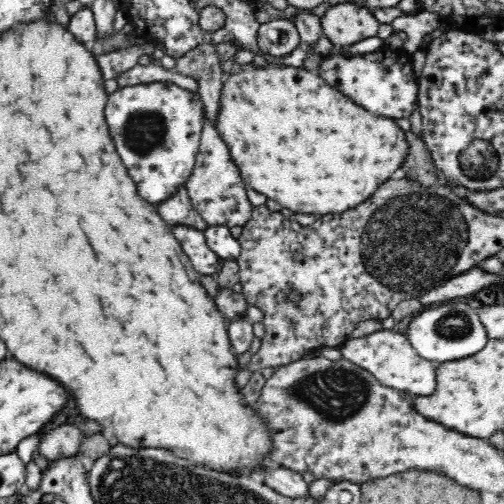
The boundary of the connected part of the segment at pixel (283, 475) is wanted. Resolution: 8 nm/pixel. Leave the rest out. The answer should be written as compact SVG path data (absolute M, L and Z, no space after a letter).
M277 465L276 468L278 470L270 472L270 476L262 476L261 479L266 485L291 499L311 497L308 491L310 483L304 480L303 473Z

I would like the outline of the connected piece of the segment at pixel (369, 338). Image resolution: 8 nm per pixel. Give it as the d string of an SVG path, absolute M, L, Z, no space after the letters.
M382 329L364 337L353 338L351 336L338 348L342 358L370 372L380 384L400 392L428 395L436 388L436 376L434 376L436 364L415 354L414 347L404 334L404 332Z

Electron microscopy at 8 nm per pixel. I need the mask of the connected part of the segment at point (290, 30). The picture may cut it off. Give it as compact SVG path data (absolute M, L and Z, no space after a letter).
M274 19L259 26L257 46L264 53L284 56L300 43L299 32L289 19Z

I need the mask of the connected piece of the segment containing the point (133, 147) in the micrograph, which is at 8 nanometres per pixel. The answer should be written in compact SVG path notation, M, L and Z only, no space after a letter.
M164 81L119 87L107 96L104 112L116 150L136 182L138 196L157 208L185 188L193 175L201 143L200 95Z

